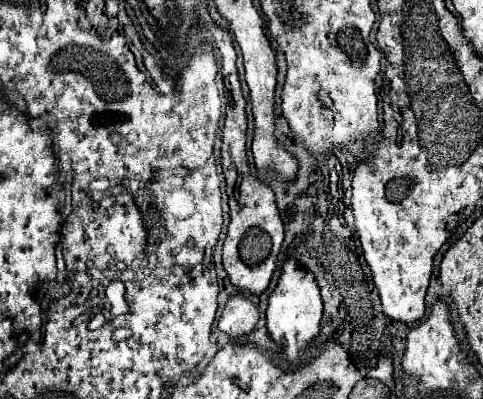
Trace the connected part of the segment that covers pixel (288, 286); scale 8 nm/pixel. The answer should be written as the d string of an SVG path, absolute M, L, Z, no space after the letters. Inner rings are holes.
M292 258L286 260L282 264L280 280L268 298L266 322L272 340L278 344L282 356L288 362L296 362L304 352L304 348L308 346L308 342L320 332L320 318L322 318L322 298L314 274L302 268L296 260Z

